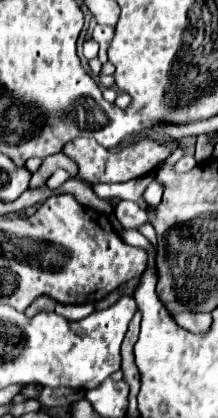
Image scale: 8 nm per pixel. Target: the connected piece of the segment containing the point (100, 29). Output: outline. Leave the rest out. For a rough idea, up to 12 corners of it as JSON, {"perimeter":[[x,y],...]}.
{"perimeter":[[96,26],[92,38],[100,44],[98,58],[108,62],[112,26]]}

